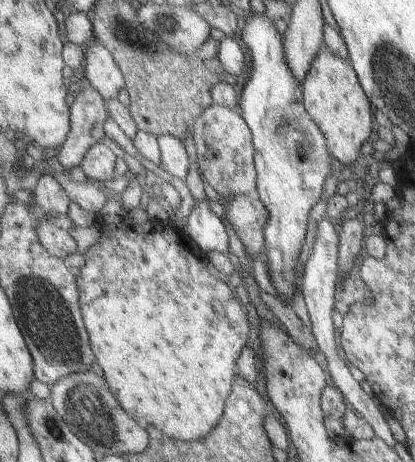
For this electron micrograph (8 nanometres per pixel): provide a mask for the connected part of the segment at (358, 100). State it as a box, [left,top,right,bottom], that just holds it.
[303,45,370,167]

